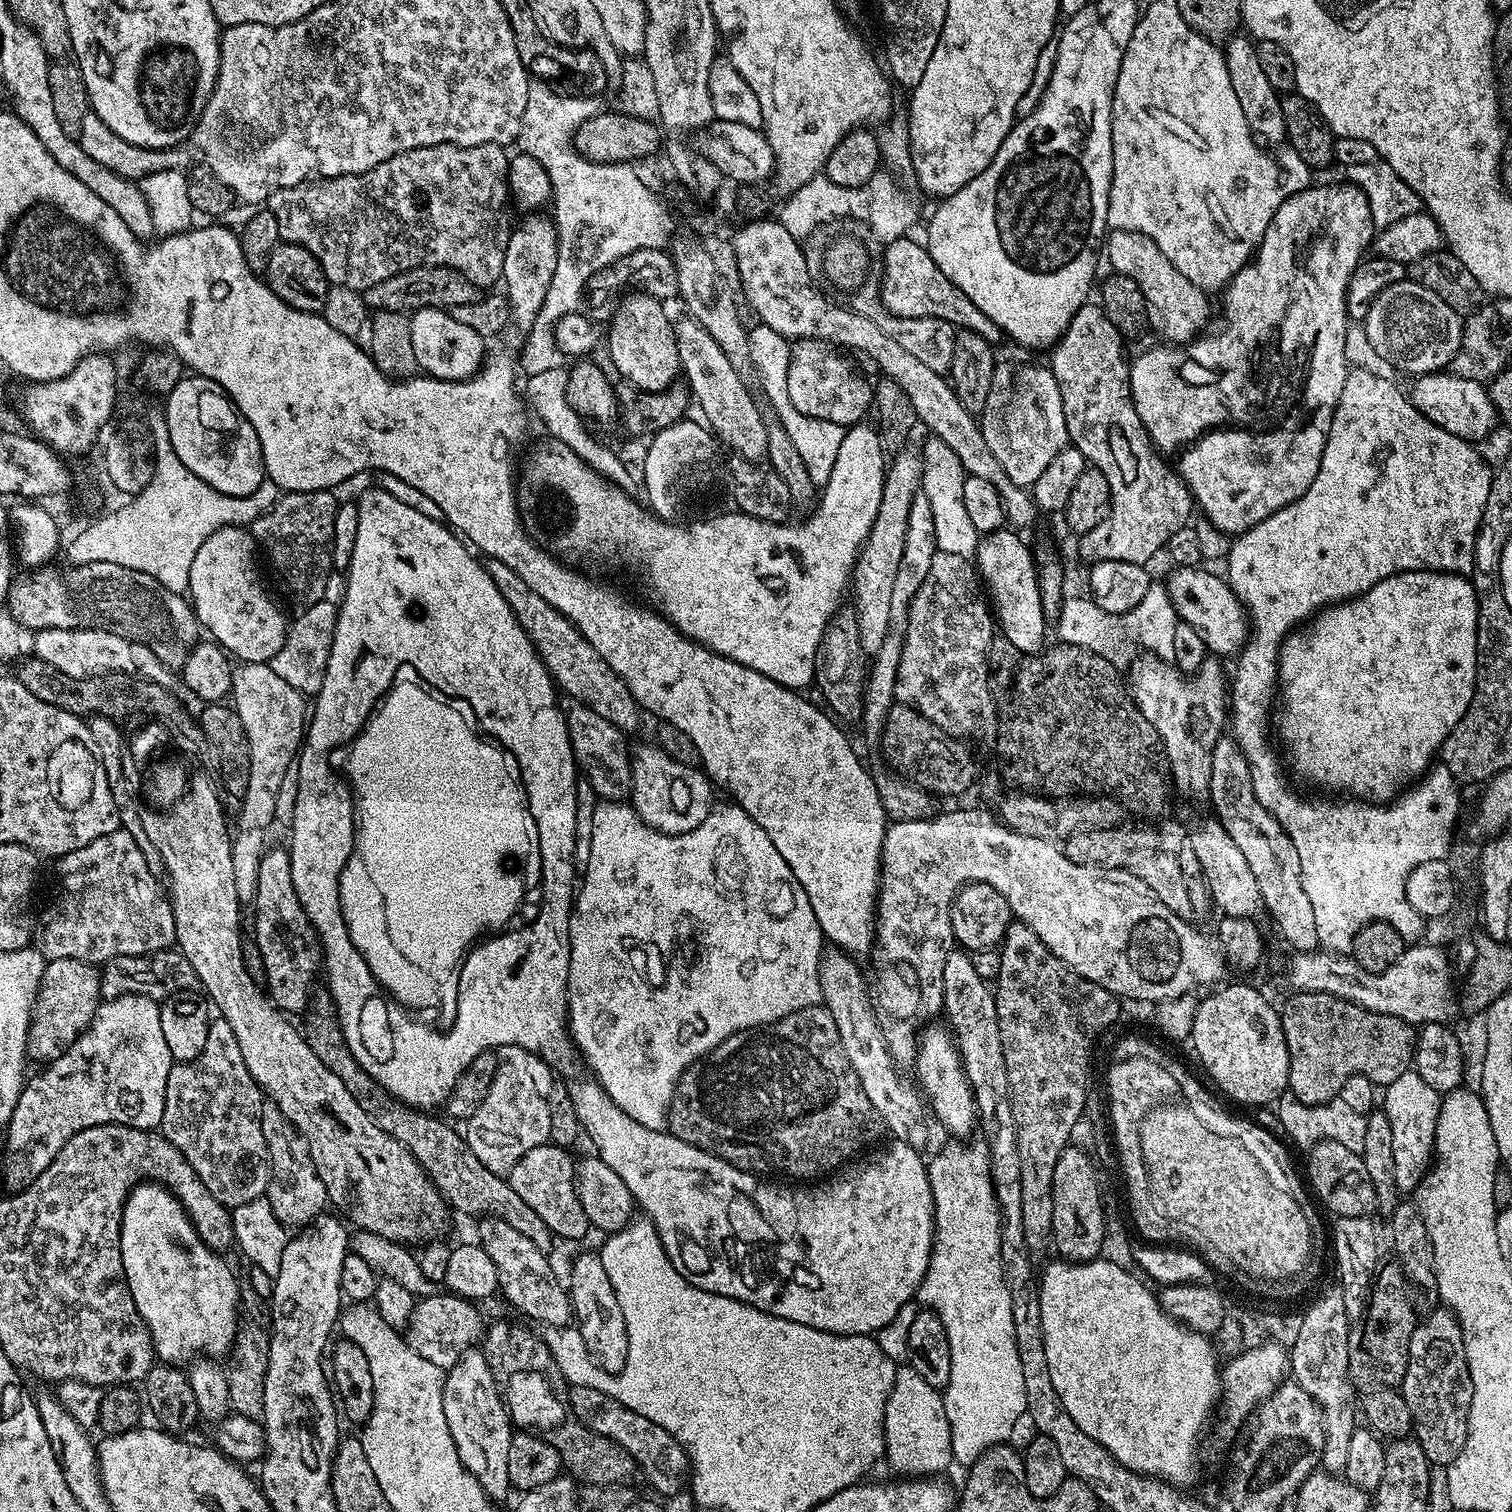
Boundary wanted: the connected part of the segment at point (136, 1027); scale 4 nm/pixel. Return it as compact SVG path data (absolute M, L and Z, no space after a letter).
M131 992L122 998L114 998L113 1000L101 1002L96 1008L94 1018L89 1022L86 1031L81 1032L79 1038L77 1038L57 1060L53 1060L51 1064L47 1065L43 1070L40 1070L40 1073L38 1073L33 1080L31 1077L21 1090L18 1102L14 1106L13 1117L10 1118L6 1125L6 1132L8 1132L8 1149L4 1152L4 1184L8 1187L8 1190L23 1190L27 1188L32 1181L38 1179L42 1174L42 1170L46 1170L46 1166L50 1166L50 1162L54 1162L54 1158L62 1150L62 1146L66 1146L66 1142L70 1142L70 1138L74 1138L74 1134L78 1134L90 1126L125 1124L131 1128L159 1129L160 1123L162 1122L162 1114L164 1113L166 1082L168 1081L168 1075L170 1074L173 1063L170 1048L166 1046L166 1038L162 1038L160 1006L153 997L141 996L139 992Z

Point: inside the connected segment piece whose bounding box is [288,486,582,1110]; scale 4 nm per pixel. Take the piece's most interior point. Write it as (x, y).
(414, 592)

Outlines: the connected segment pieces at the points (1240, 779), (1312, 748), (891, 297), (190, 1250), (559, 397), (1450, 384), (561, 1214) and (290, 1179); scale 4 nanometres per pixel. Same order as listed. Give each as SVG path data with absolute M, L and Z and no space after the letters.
M1221 738L1213 748L1213 760L1210 766L1210 788L1207 799L1212 802L1215 819L1234 838L1234 846L1242 850L1246 862L1250 865L1250 874L1254 874L1254 882L1258 882L1258 890L1264 899L1264 912L1272 915L1280 936L1292 947L1293 953L1317 951L1320 939L1314 922L1314 910L1310 907L1310 898L1306 898L1306 890L1302 890L1302 878L1298 866L1298 850L1294 850L1294 842L1282 830L1280 823L1254 798L1254 786L1250 782L1250 766L1242 754L1242 750L1231 738Z
M1399 572L1390 578L1382 578L1382 582L1370 586L1370 590L1360 596L1342 600L1338 604L1329 604L1327 608L1315 613L1310 622L1291 632L1280 648L1280 659L1276 665L1278 700L1284 705L1280 708L1280 717L1277 720L1275 717L1274 720L1274 728L1275 731L1276 728L1280 731L1280 740L1284 743L1283 755L1286 760L1288 755L1290 768L1292 763L1293 770L1302 779L1309 780L1320 788L1329 788L1332 791L1329 793L1347 794L1368 802L1391 801L1397 795L1396 787L1399 784L1423 777L1445 738L1466 714L1476 689L1476 627L1479 618L1477 595L1477 589L1472 589L1468 578L1454 572Z
M912 239L893 240L883 253L878 293L883 311L902 318L933 316L942 322L950 322L957 329L966 328L974 334L982 334L986 342L999 345L999 340L1002 340L1000 327L990 322L990 318L986 318L986 314L982 314L982 310L978 310L978 306L974 306L974 302L970 302L970 298L966 298L966 294L962 294L962 290L958 290L942 270L938 270L938 266L934 266L934 258L930 258L927 247Z
M141 1182L129 1192L120 1219L120 1253L128 1293L152 1335L157 1361L176 1366L191 1361L197 1354L220 1358L231 1349L238 1329L236 1312L238 1316L241 1307L238 1276L220 1257L223 1255L204 1245L187 1210L180 1205L180 1198L163 1184Z
M565 367L553 368L525 379L526 390L524 389L524 394L531 411L534 414L536 412L545 428L549 431L547 433L553 439L570 446L580 458L591 465L592 469L607 479L610 484L629 494L635 493L635 488L638 488L640 484L639 479L634 478L623 460L608 445L594 440L584 426L583 417L569 406L568 373L569 371Z
M1441 370L1431 374L1420 374L1415 377L1410 391L1410 399L1414 407L1430 422L1434 422L1442 430L1454 434L1469 442L1480 442L1498 425L1496 407L1488 397L1487 387L1481 381L1467 380Z
M554 1143L534 1146L519 1162L506 1173L509 1186L546 1222L546 1226L552 1231L553 1237L564 1240L580 1240L587 1232L590 1225L586 1214L583 1212L582 1202L576 1192L577 1161L572 1160L573 1153L566 1148L559 1148Z
M265 1102L260 1111L260 1121L270 1165L268 1201L285 1228L299 1230L325 1211L328 1204L326 1186L322 1186L322 1178L318 1178L318 1170L314 1170L310 1150L300 1131L286 1118L286 1114L282 1114L282 1110L278 1110L276 1104Z

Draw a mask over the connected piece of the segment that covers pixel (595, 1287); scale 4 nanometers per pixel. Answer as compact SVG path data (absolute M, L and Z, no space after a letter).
M599 1251L580 1252L572 1264L572 1284L570 1283L572 1310L575 1319L580 1320L578 1334L586 1342L588 1356L597 1368L613 1374L626 1366L626 1318L622 1318L622 1306L618 1306L618 1294L610 1286L606 1266L602 1266Z

